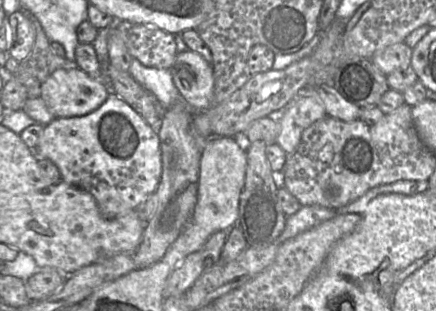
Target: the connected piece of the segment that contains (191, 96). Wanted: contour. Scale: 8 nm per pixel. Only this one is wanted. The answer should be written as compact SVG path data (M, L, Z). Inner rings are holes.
M189 49L178 53L170 71L188 107L194 111L204 111L212 106L214 71L201 55Z

